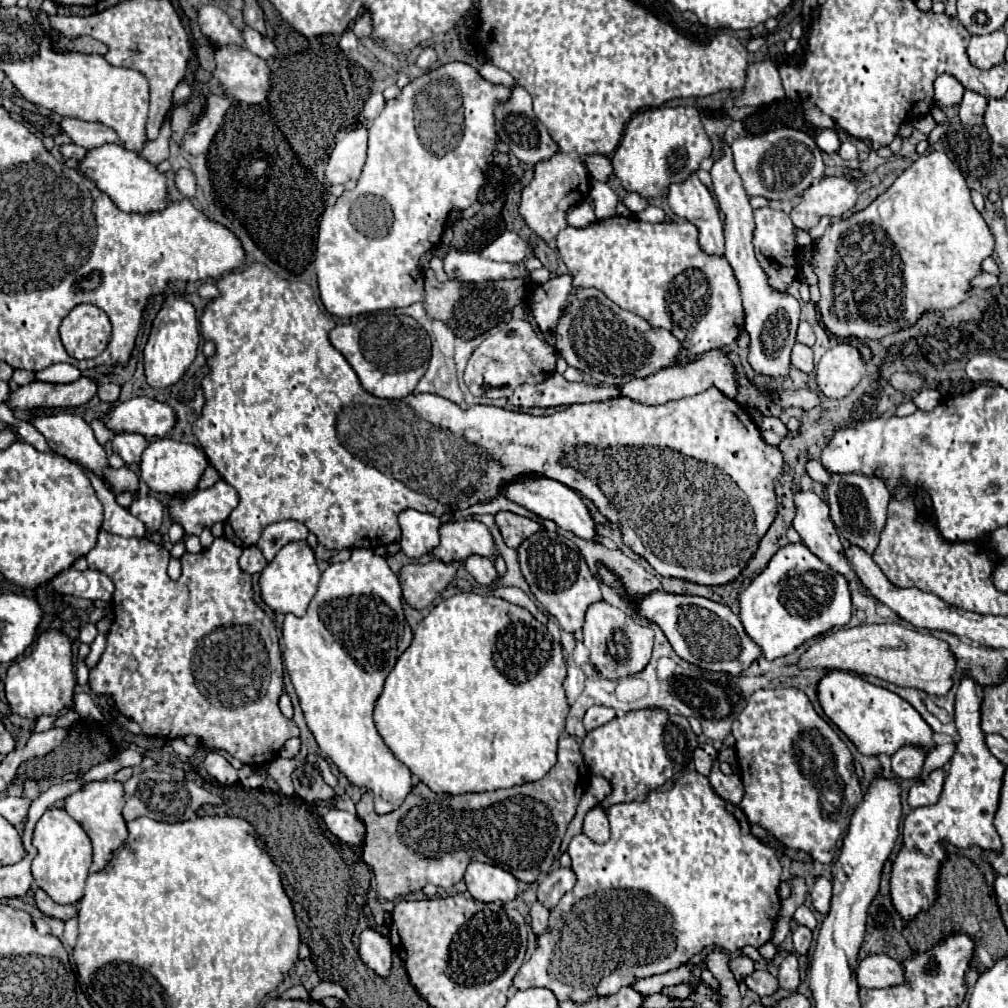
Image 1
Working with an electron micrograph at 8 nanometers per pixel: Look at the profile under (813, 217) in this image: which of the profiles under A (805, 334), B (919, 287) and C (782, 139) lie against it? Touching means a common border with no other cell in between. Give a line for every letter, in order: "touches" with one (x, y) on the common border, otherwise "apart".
A: apart
B: touches (841, 217)
C: touches (812, 183)

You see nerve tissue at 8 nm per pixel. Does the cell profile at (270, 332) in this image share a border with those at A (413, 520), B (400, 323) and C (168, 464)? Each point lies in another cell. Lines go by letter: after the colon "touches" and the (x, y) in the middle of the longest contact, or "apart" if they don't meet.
A: touches (417, 511)
B: touches (357, 374)
C: touches (203, 453)

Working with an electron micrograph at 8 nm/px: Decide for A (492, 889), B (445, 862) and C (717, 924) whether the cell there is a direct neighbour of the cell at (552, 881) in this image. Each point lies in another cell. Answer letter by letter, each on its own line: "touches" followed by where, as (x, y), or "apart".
A: apart
B: touches (543, 875)
C: touches (570, 889)

